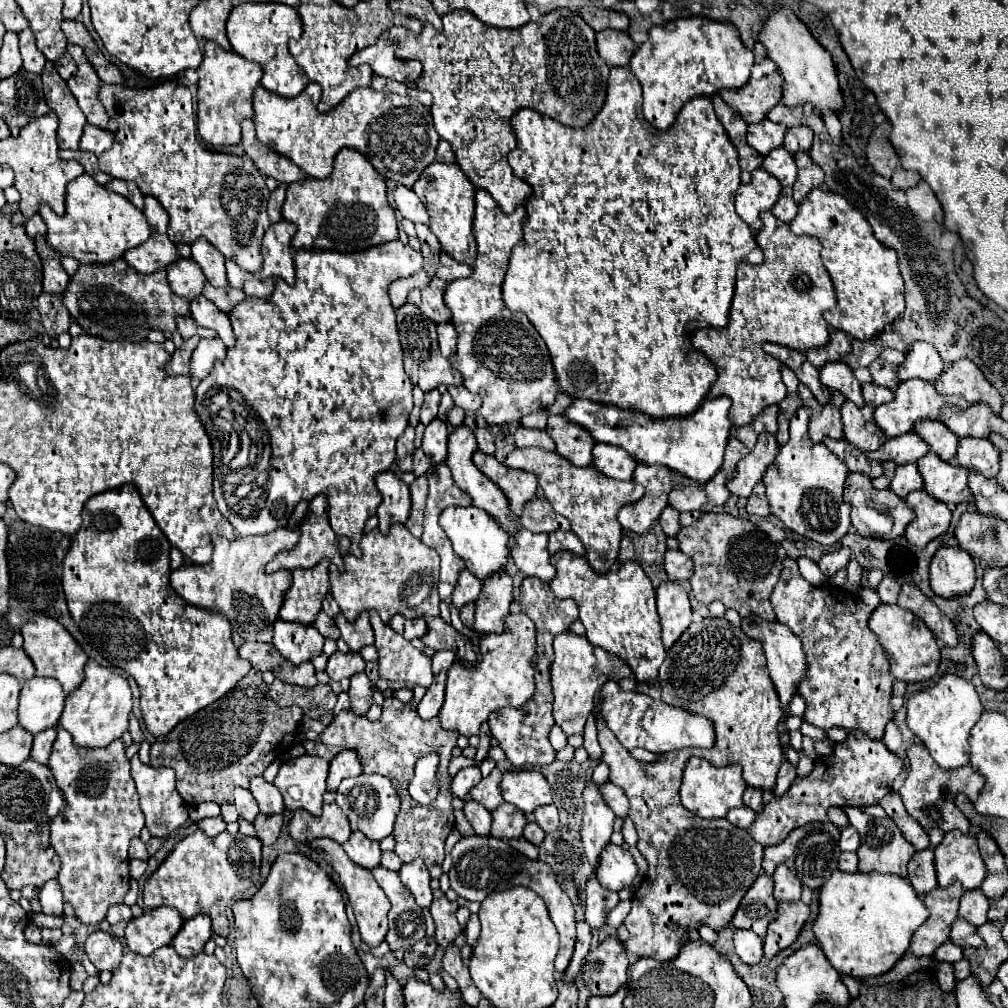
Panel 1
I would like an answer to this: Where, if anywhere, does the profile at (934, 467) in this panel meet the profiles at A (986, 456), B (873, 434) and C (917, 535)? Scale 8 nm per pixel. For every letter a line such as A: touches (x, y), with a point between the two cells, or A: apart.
A: touches (961, 465)
B: apart
C: touches (936, 498)

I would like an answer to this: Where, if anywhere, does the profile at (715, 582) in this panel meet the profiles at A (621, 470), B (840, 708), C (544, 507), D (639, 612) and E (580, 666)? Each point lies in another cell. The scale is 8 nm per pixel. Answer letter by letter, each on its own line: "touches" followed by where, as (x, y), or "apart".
A: apart
B: touches (775, 586)
C: apart
D: apart
E: apart

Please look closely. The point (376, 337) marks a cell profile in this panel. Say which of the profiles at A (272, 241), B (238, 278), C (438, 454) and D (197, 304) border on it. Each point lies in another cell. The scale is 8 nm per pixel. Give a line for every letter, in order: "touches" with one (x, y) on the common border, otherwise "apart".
A: touches (294, 272)
B: touches (265, 296)
C: apart
D: touches (232, 331)

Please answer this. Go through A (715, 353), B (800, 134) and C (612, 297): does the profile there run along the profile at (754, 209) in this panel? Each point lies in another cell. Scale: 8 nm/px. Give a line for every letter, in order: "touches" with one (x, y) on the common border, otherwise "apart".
A: touches (761, 219)
B: apart
C: touches (737, 213)

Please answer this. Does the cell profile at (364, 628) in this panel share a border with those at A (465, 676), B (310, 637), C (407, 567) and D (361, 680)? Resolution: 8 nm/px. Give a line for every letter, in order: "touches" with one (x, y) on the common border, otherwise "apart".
A: apart
B: apart
C: touches (355, 618)
D: apart

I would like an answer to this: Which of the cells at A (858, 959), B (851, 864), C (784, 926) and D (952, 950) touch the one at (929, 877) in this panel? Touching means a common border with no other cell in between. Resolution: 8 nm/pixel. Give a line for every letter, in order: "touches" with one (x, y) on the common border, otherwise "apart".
A: touches (913, 887)
B: apart
C: apart
D: apart

